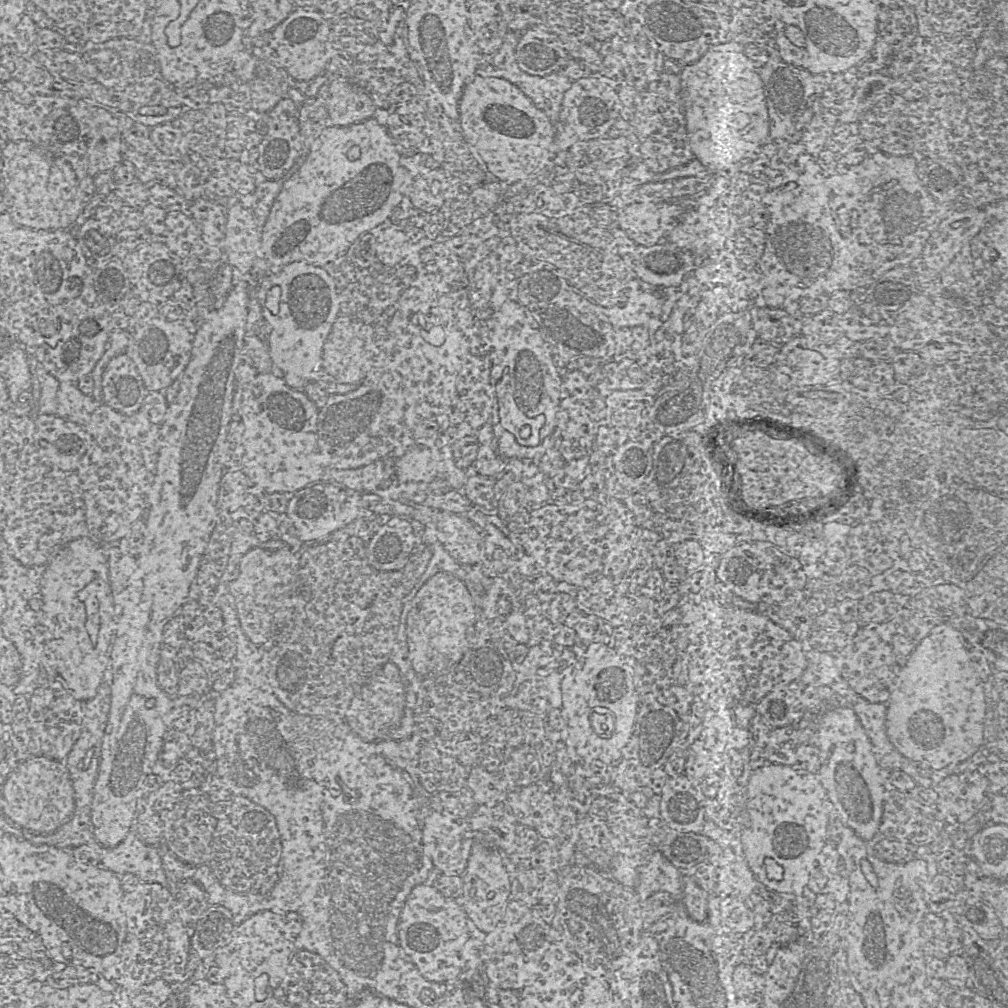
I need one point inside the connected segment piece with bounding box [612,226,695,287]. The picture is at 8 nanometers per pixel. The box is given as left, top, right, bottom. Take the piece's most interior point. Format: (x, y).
(664, 264)

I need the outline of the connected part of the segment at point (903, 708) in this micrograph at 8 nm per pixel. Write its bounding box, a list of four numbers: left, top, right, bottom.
[886,623,986,770]

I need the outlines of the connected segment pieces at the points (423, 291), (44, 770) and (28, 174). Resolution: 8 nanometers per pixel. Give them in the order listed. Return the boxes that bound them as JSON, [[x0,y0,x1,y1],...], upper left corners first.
[[317,237,497,469],[1,755,74,832],[2,140,85,230]]

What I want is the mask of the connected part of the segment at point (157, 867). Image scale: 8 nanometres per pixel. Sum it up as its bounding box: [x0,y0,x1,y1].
[96,830,168,887]

